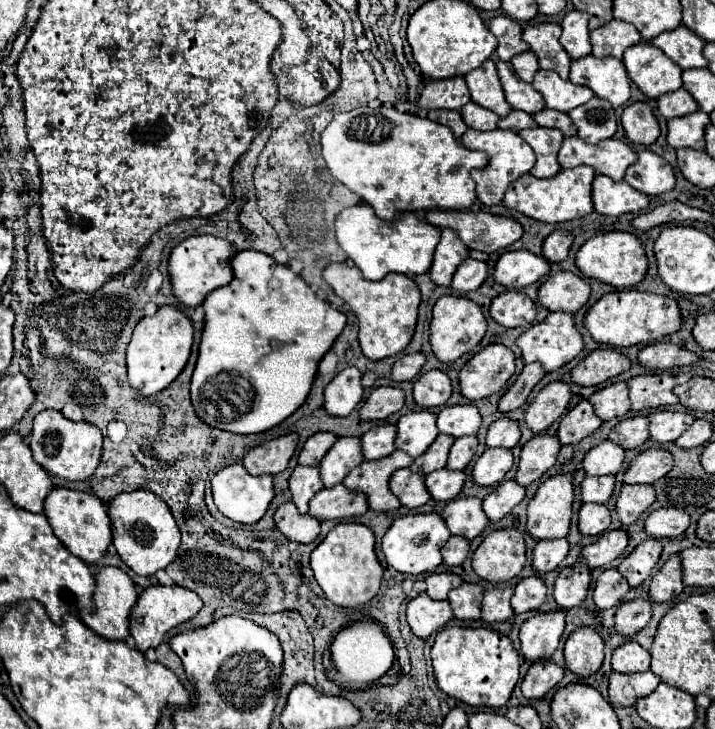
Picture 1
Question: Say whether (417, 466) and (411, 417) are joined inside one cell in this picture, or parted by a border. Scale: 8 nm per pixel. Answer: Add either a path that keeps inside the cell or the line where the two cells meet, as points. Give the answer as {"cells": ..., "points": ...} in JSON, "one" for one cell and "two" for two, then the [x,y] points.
{"cells":"two","points":[[413,459],[418,459],[430,447],[430,444],[432,444],[432,442],[436,440],[439,433]]}

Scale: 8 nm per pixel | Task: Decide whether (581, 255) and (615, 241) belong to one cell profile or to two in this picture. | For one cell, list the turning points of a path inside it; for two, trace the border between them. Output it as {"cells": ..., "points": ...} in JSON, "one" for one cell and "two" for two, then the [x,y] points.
{"cells":"one","points":[[595,251]]}

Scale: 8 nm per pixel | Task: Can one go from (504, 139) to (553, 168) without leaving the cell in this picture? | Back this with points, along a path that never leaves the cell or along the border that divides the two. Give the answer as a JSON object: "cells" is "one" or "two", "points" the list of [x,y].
{"cells":"two","points":[[518,133],[520,138],[528,146],[532,147],[536,157],[536,163],[530,170],[530,173]]}

